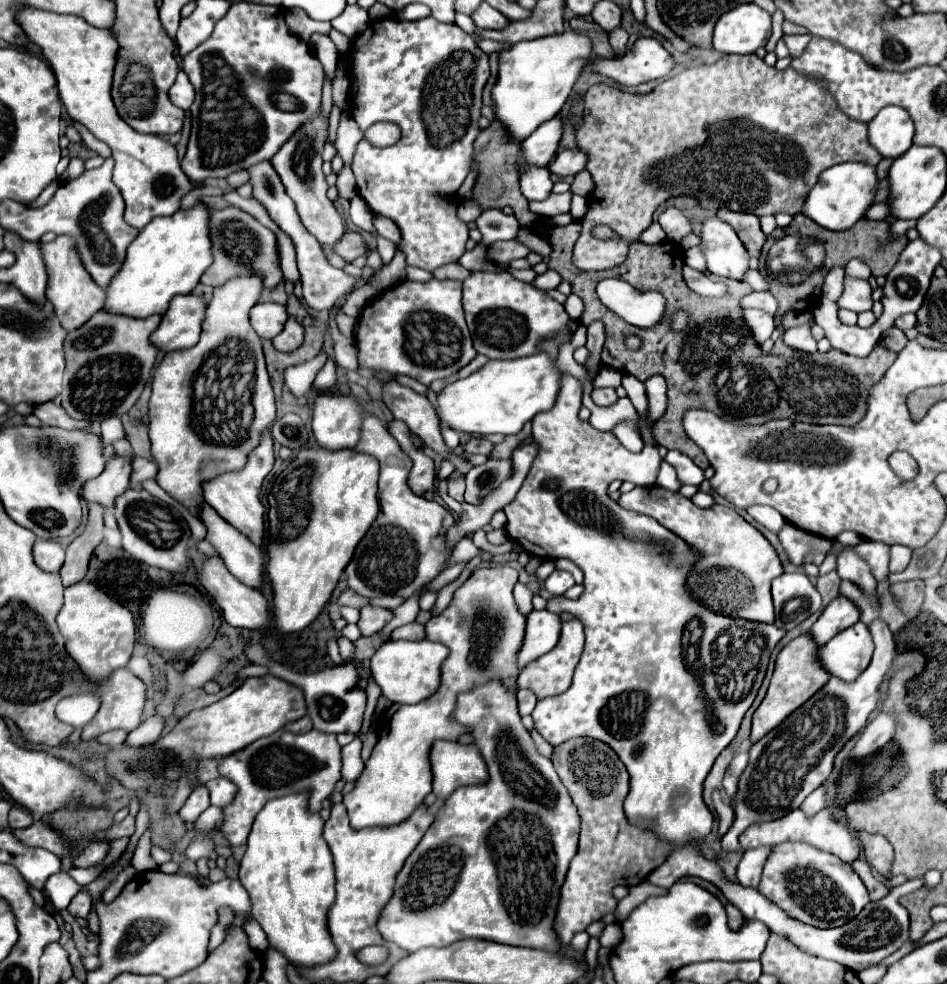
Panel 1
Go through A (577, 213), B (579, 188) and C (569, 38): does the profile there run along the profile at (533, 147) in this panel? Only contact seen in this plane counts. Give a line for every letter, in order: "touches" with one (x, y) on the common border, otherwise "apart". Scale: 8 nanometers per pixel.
A: apart
B: apart
C: touches (539, 126)

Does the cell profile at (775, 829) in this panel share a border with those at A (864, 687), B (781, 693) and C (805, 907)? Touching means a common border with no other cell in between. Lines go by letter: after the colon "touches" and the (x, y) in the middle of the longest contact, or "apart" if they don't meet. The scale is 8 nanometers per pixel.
A: touches (763, 821)
B: apart
C: touches (815, 847)

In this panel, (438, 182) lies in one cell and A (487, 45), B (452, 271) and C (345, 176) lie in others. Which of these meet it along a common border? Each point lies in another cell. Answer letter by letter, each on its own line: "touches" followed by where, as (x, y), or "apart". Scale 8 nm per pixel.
A: touches (482, 50)
B: touches (443, 265)
C: touches (354, 178)

